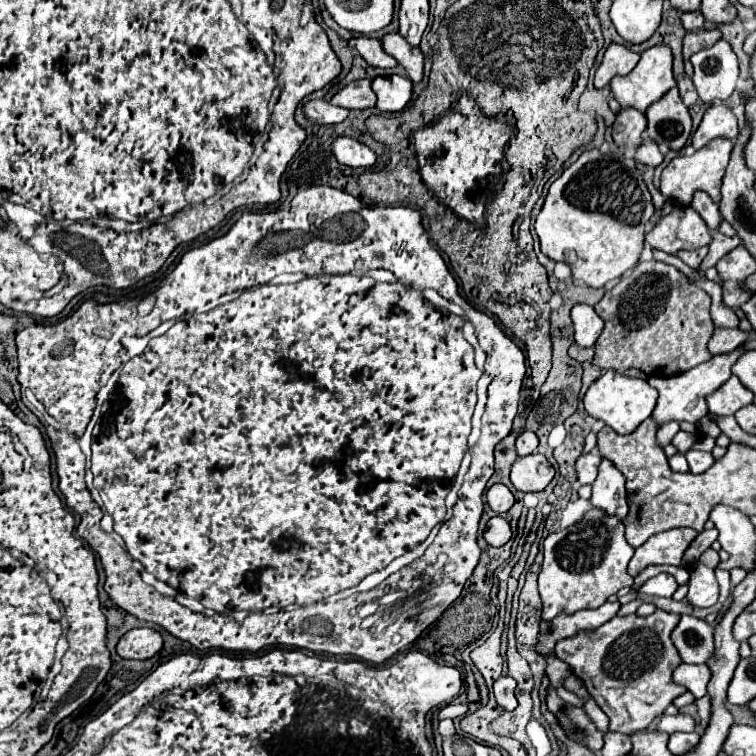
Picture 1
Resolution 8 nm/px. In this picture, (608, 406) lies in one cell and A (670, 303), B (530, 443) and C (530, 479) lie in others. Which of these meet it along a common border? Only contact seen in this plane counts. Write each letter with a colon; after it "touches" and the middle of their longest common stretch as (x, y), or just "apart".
A: touches (616, 371)
B: apart
C: apart

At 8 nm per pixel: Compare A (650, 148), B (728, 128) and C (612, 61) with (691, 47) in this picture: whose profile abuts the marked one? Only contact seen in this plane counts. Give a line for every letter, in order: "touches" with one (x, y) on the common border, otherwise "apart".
A: apart
B: apart
C: apart

